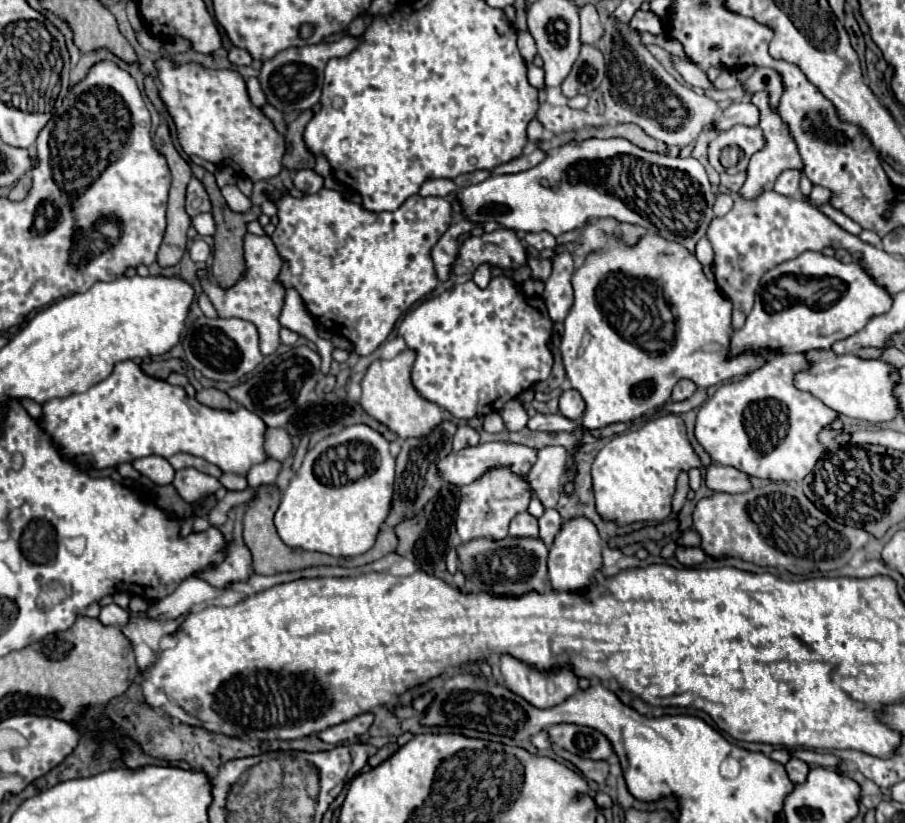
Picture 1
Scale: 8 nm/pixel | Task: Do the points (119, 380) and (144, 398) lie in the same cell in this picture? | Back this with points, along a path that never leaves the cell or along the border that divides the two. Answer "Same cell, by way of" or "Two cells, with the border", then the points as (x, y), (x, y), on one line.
Same cell, by way of (123, 378)

